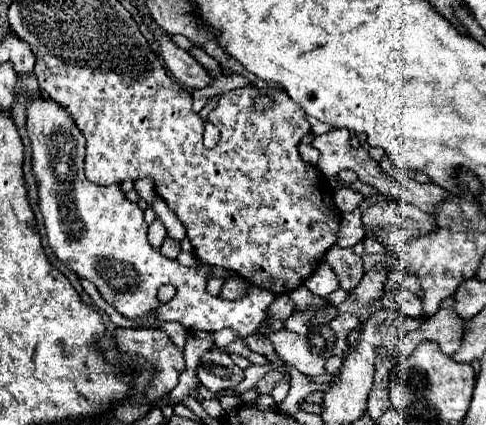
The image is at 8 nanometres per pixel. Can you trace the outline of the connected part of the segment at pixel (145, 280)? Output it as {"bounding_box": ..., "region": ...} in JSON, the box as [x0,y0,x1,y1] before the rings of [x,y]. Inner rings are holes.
{"bounding_box":[27,97,275,337],"region":[[[31,97],[27,101],[27,133],[33,145],[33,177],[37,181],[37,193],[39,193],[39,209],[43,215],[49,247],[57,255],[57,259],[71,269],[77,277],[85,277],[91,281],[101,297],[113,305],[123,317],[143,317],[147,313],[155,313],[159,319],[165,321],[177,321],[185,325],[189,331],[221,331],[225,327],[233,329],[239,333],[239,337],[249,337],[253,335],[259,325],[267,319],[267,307],[275,299],[275,295],[267,289],[257,287],[247,283],[246,294],[239,299],[223,299],[207,293],[205,285],[209,281],[209,269],[211,265],[199,261],[197,267],[183,267],[179,261],[169,259],[161,255],[159,249],[155,249],[149,239],[147,239],[147,223],[143,219],[143,209],[129,201],[121,189],[121,185],[109,185],[109,187],[99,187],[93,185],[91,181],[85,179],[83,173],[83,163],[85,163],[85,137],[75,125],[71,113],[61,107],[57,101],[49,97]],[[161,285],[173,285],[175,287],[175,297],[167,303],[157,301],[157,289]]]}

